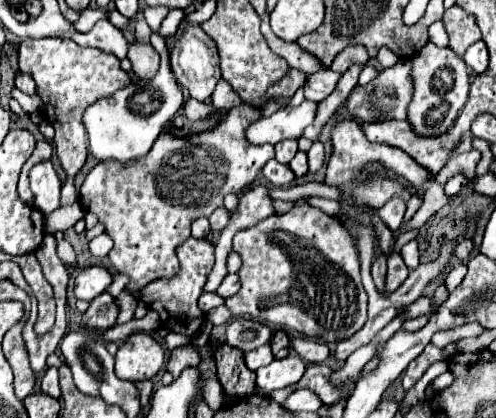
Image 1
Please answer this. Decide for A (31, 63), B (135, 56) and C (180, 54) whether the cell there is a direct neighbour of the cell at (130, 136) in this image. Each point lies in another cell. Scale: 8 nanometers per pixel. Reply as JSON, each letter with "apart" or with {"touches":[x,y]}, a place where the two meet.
{"A":{"touches":[93,103]},"B":{"touches":[158,65]},"C":{"touches":[172,72]}}

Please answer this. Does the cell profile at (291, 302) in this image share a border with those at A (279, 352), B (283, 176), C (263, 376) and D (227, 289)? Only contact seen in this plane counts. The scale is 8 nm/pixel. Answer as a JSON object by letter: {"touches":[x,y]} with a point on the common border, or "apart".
{"A":{"touches":[281,328]},"B":"apart","C":"apart","D":{"touches":[239,289]}}

